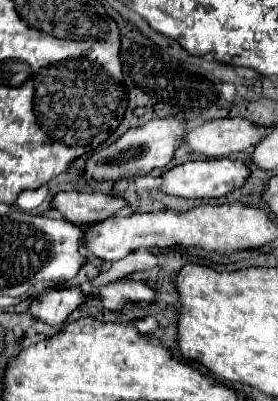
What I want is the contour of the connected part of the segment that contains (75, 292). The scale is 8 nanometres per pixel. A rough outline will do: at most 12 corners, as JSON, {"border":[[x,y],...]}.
{"border":[[79,286],[53,288],[33,298],[35,320],[61,326],[83,302]]}

